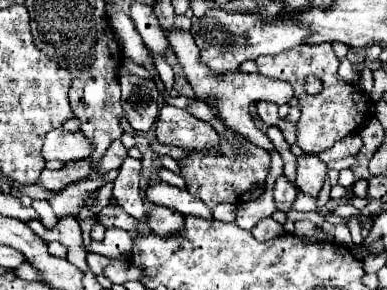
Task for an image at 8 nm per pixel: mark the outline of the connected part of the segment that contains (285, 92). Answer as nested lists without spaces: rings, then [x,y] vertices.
[[[173,31],[173,35],[169,35],[169,43],[177,55],[177,61],[179,65],[183,67],[185,71],[185,77],[187,81],[191,83],[193,91],[195,91],[195,97],[197,99],[213,99],[211,101],[211,107],[217,111],[219,119],[237,135],[253,141],[255,145],[263,147],[263,149],[273,149],[271,141],[267,139],[267,135],[263,131],[257,129],[251,113],[249,113],[249,107],[257,101],[271,101],[275,105],[283,105],[283,103],[289,103],[291,97],[293,97],[293,89],[289,83],[285,81],[279,81],[279,79],[271,79],[271,77],[265,77],[261,73],[239,73],[239,71],[229,71],[229,73],[215,73],[213,69],[209,69],[205,63],[201,63],[201,51],[193,39],[191,33],[181,33],[181,31]]]

